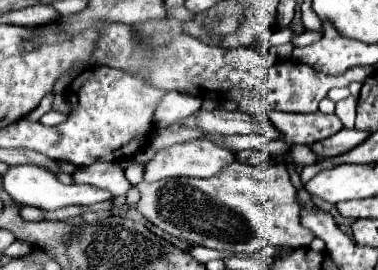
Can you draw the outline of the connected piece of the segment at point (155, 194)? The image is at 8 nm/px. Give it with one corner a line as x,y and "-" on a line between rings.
231,162
221,170
219,176
211,178
165,178
159,182
139,182
137,190
141,198
137,202
137,210
161,230
173,234
179,240
189,242
191,246
207,246
217,250
229,250
233,254
251,252
269,246
309,246
313,234
305,230
299,222
299,202
297,202
297,188
291,184
291,176
287,166
265,162
259,166
249,166
241,162

